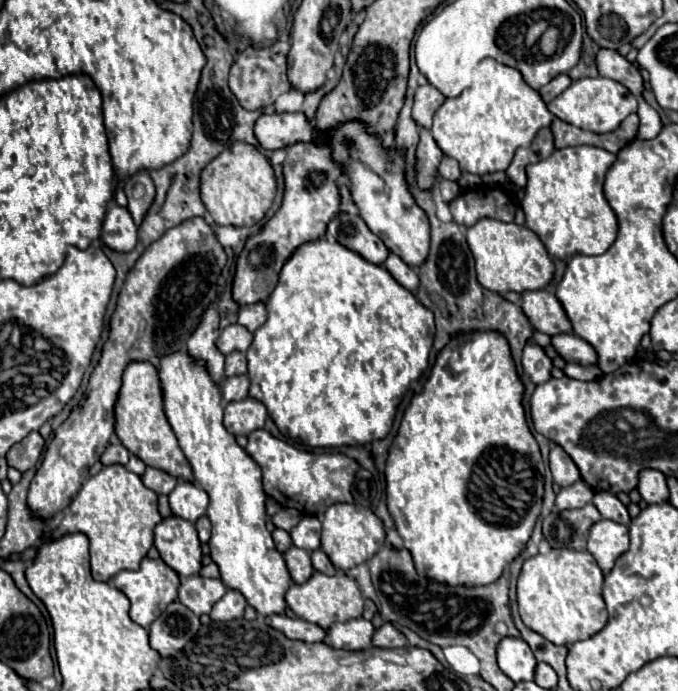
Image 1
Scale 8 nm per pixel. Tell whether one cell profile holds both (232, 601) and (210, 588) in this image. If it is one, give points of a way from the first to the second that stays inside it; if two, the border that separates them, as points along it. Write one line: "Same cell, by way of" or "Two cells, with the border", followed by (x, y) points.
Two cells, with the border (209, 615), (211, 613), (211, 610), (213, 609), (213, 606), (219, 600), (221, 600), (221, 598), (223, 598), (225, 592), (227, 592), (228, 589)

